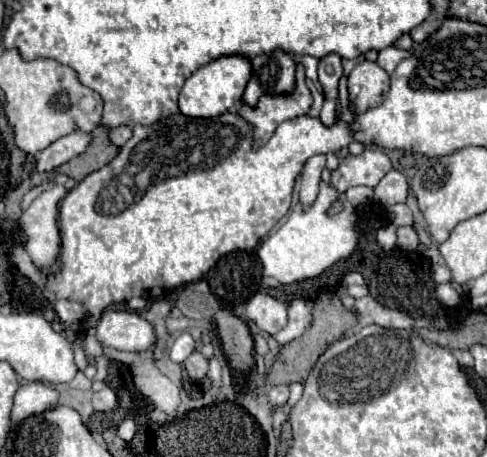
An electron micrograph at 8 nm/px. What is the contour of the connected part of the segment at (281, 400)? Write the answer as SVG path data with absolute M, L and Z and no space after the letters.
M274 386L268 392L268 398L274 406L284 406L288 400L288 386Z

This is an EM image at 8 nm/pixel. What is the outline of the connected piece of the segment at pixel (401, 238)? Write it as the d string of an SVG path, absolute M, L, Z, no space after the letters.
M400 226L396 230L396 238L398 238L398 246L402 250L408 250L408 252L414 252L418 248L418 234L414 228L410 226Z

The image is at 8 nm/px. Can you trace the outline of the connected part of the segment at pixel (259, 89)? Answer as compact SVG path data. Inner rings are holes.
M276 50L270 56L256 56L252 60L252 76L248 80L242 102L256 106L264 94L290 94L296 86L294 70L296 62L282 50Z

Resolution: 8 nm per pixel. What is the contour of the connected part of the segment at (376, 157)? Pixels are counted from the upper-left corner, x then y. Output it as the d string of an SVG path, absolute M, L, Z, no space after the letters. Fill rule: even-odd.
M366 148L360 156L346 156L338 170L332 172L330 186L346 192L358 184L378 184L386 172L392 170L390 158L380 148Z

